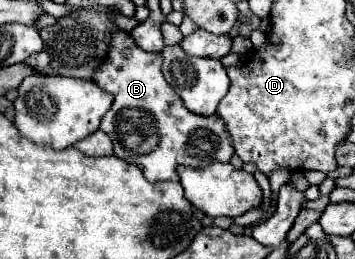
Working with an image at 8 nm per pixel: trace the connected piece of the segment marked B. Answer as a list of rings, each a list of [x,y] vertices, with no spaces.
[[[114,31],[108,43],[108,57],[96,69],[92,81],[114,95],[110,111],[100,129],[112,139],[114,155],[140,167],[148,181],[178,181],[176,167],[206,167],[214,161],[228,163],[234,149],[224,121],[216,117],[196,117],[182,105],[180,95],[166,83],[162,71],[162,53],[142,51],[124,31]]]

